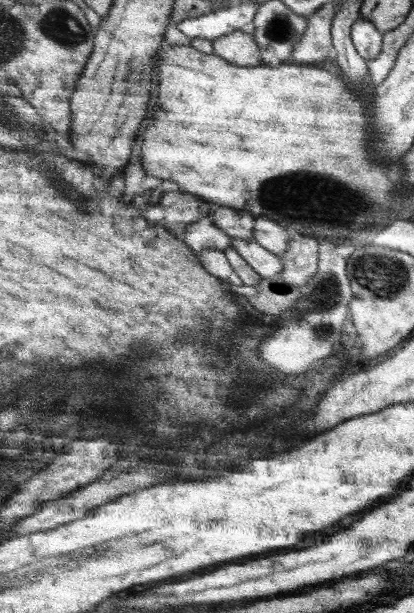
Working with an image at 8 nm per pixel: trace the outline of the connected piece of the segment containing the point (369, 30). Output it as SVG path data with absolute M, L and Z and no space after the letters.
M361 17L351 28L351 41L354 48L367 63L380 54L384 35L385 33L378 30L370 21Z

